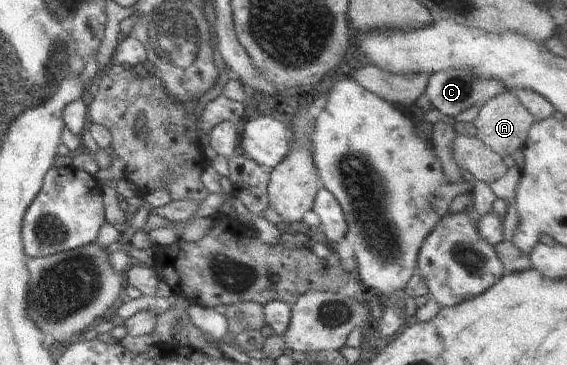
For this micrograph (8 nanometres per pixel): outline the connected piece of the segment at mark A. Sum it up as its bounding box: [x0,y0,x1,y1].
[473,90,536,158]

